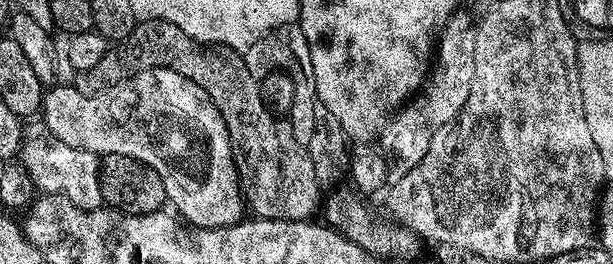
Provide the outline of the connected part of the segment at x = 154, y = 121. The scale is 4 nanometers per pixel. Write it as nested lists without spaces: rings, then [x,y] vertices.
[[[161,67],[143,69],[112,87],[87,93],[79,91],[74,87],[69,89],[66,85],[57,85],[55,84],[53,87],[50,87],[55,87],[55,89],[47,88],[40,102],[40,118],[42,117],[43,123],[46,124],[44,129],[49,136],[56,138],[56,140],[62,143],[68,143],[68,147],[80,147],[84,151],[101,155],[102,157],[124,155],[125,157],[131,157],[133,161],[139,161],[141,165],[145,165],[146,168],[151,169],[158,176],[166,192],[166,201],[169,204],[174,204],[178,208],[179,215],[184,220],[191,221],[194,227],[197,227],[199,230],[222,229],[225,225],[236,225],[239,221],[243,220],[244,198],[238,180],[238,172],[234,170],[234,153],[230,150],[230,136],[226,130],[224,119],[218,114],[214,104],[206,98],[206,94],[182,73],[177,73],[175,69],[163,69]]]

